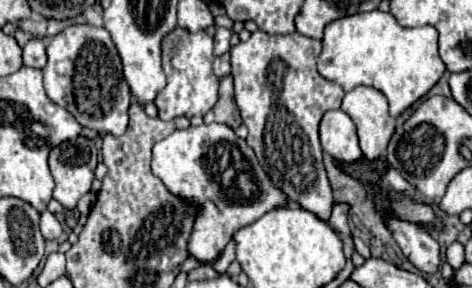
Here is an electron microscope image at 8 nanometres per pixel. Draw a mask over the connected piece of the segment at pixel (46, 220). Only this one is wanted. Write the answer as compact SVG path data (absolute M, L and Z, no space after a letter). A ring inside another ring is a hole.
M42 211L40 229L46 239L58 239L62 235L62 225L58 223L58 219L50 211Z

